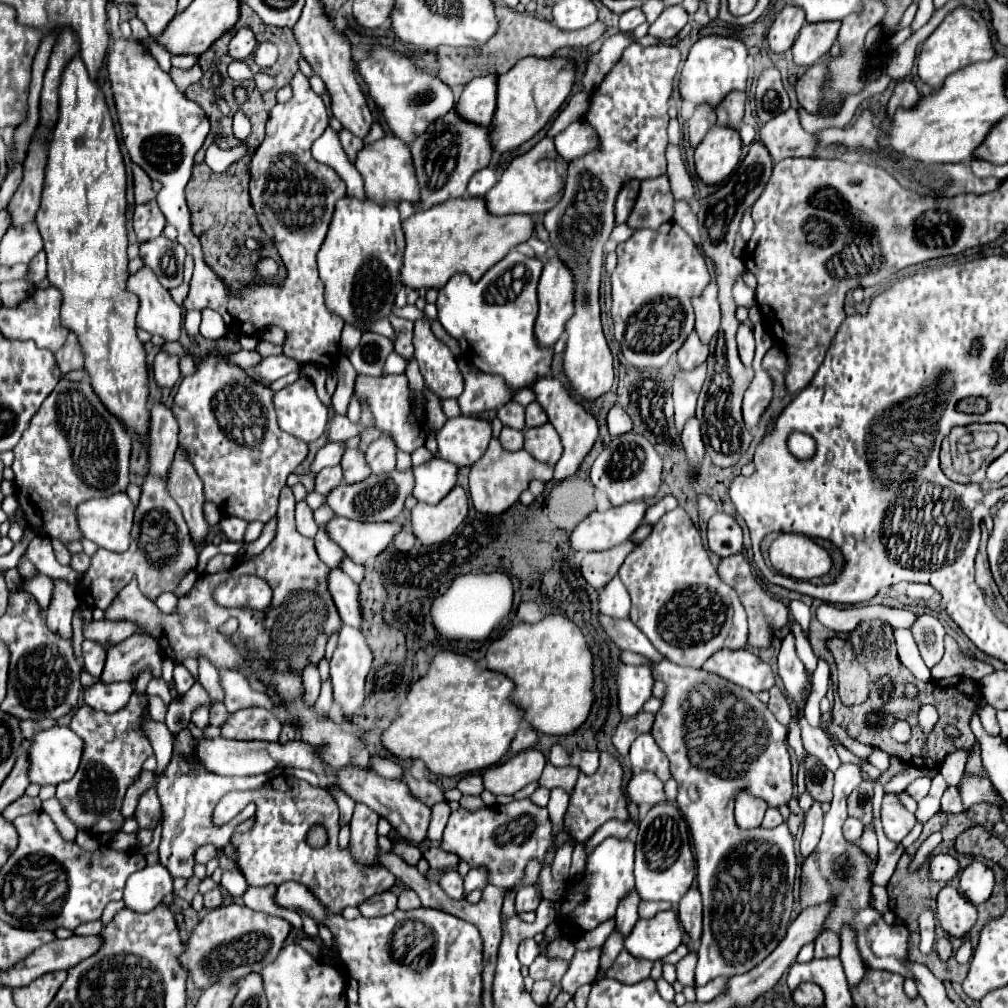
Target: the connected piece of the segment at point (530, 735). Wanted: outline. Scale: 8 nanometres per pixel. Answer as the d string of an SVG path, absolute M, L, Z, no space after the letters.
M521 724L519 730L515 732L515 738L511 740L509 750L511 750L513 754L517 754L517 752L521 752L521 750L533 748L535 744L537 744L537 734L533 732L533 728L527 726L527 724Z

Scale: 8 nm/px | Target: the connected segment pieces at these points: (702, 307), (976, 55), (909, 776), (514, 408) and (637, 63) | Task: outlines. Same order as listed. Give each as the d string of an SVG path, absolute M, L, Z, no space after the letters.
M711 278L707 288L703 290L703 294L699 298L693 298L691 302L695 308L695 330L697 330L699 338L705 344L709 344L713 334L719 330L719 320L721 320L715 278Z
M959 6L951 10L945 16L945 20L935 28L935 32L925 40L919 54L919 62L917 62L919 78L931 88L939 88L939 84L943 84L943 80L951 72L957 72L981 60L991 60L993 56L995 56L995 48L991 42L991 32L983 16L975 10L967 10L965 6Z
M910 765L908 770L901 773L901 776L895 776L893 780L889 780L885 786L883 786L883 792L885 794L897 794L897 792L903 792L913 780L921 778L921 776L927 776L927 778L935 778L939 774L939 770L929 770L929 768L915 768Z
M509 400L505 406L501 406L497 416L501 418L501 422L505 426L511 426L511 428L517 428L517 430L525 428L525 406L517 404L515 400Z
M629 44L621 56L621 60L611 68L611 72L603 78L601 86L593 92L589 110L585 112L585 120L595 128L599 136L597 150L575 158L567 166L567 180L563 188L563 198L555 208L545 212L543 224L549 232L549 242L555 248L555 254L563 264L571 270L575 280L575 294L573 304L575 312L565 324L567 332L567 348L565 348L565 374L579 396L595 400L601 394L609 392L613 384L613 356L607 346L603 328L601 328L601 308L599 308L599 280L601 280L601 268L603 268L603 246L611 236L611 230L615 228L615 200L619 190L629 180L645 180L665 174L667 160L665 160L665 146L667 146L667 100L673 92L673 78L681 64L681 52L675 46L649 46L643 48L641 44Z

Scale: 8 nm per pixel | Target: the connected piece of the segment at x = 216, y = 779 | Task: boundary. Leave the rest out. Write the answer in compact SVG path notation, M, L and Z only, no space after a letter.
M173 756L165 772L161 774L159 782L155 784L155 790L159 794L159 800L163 804L165 820L163 820L163 836L159 844L159 858L161 864L171 872L173 878L183 876L191 878L193 876L193 866L195 866L195 850L203 844L213 844L217 848L225 848L233 834L237 824L249 820L255 816L257 807L255 802L247 804L245 808L229 822L229 826L215 828L211 824L211 812L215 804L221 800L223 794L231 790L253 790L259 788L259 784L267 782L267 774L259 776L247 776L247 778L237 778L237 776L211 776L211 772L203 772L203 766L197 764L197 768L191 768L183 758Z

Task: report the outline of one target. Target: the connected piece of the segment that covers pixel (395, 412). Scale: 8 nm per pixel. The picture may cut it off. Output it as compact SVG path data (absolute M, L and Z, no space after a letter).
M397 374L397 376L387 376L387 378L367 378L367 376L357 376L355 382L355 394L359 400L369 400L369 406L375 416L377 430L381 432L391 432L395 436L397 448L403 452L413 452L419 446L425 444L423 430L419 424L415 424L409 414L411 414L411 404L409 404L409 388L407 388L407 376Z

